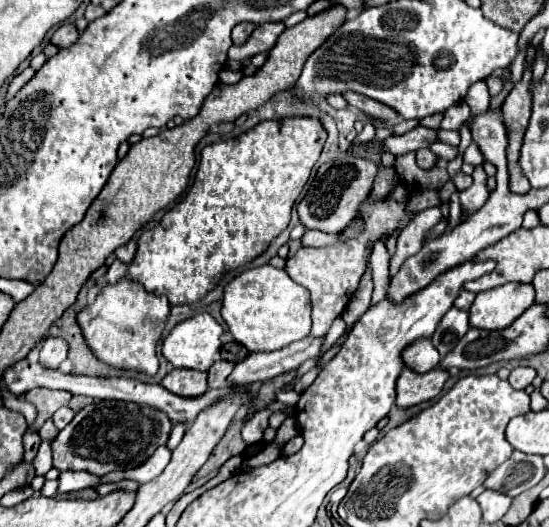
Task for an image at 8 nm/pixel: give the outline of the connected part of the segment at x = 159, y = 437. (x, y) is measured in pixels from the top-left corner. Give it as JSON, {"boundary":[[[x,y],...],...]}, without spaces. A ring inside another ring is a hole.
{"boundary":[[[101,401],[87,405],[51,441],[53,467],[59,471],[89,471],[99,477],[109,471],[137,467],[147,461],[157,447],[167,443],[171,425],[161,411],[137,403]]]}

